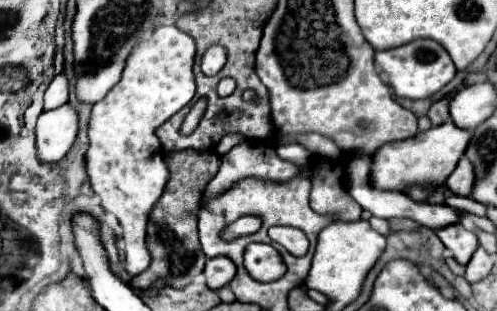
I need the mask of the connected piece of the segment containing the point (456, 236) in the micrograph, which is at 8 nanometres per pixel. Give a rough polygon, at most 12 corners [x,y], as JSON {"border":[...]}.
{"border":[[460,222],[436,234],[458,264],[468,264],[478,248],[476,234]]}

